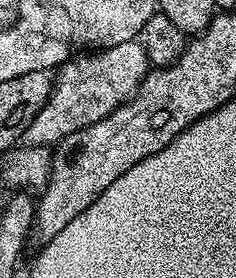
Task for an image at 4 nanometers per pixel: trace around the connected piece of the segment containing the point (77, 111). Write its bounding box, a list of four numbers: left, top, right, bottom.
[25,39,149,146]

